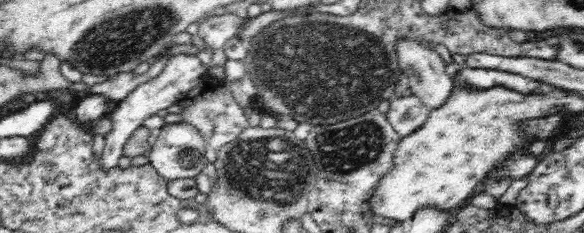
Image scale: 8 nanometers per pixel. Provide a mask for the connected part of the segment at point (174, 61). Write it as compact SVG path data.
M178 54L168 57L165 61L163 70L158 77L138 84L126 99L119 100L116 108L108 114L111 121L110 131L105 135L106 146L102 152L100 164L107 170L118 166L118 159L122 157L126 143L132 137L136 129L143 126L144 121L162 109L168 109L175 103L176 96L182 92L194 91L201 86L200 77L206 74L209 66L204 65L196 55Z

